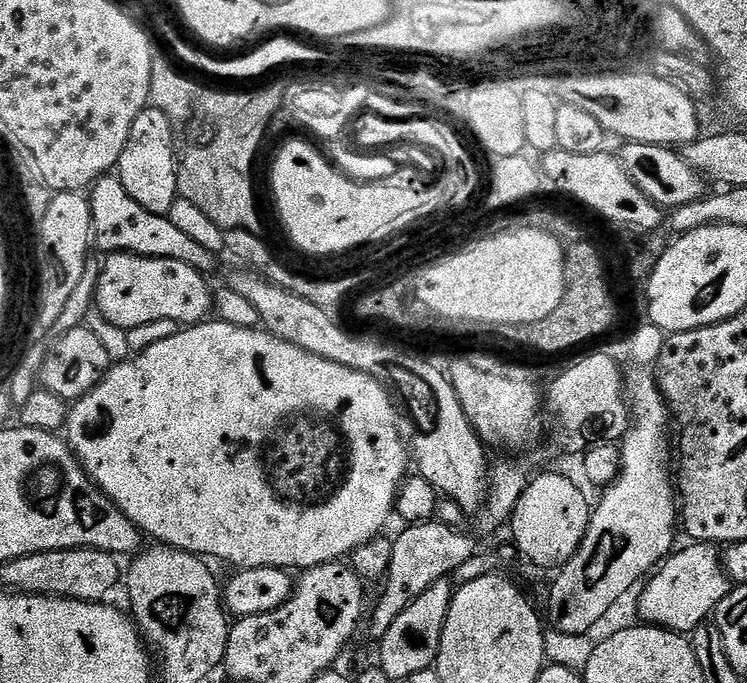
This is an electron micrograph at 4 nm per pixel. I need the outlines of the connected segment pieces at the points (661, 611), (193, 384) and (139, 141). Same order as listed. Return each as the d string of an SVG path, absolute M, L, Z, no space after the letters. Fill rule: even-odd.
M692 542L687 546L689 548L681 552L673 551L651 573L650 579L643 585L644 593L640 596L640 616L644 619L641 621L681 634L691 634L698 625L705 623L730 591L721 549L712 542Z
M201 322L185 327L183 330L176 332L172 337L168 337L164 341L154 342L152 346L144 351L137 351L132 356L134 357L133 360L128 360L125 364L117 363L115 366L109 368L103 382L94 391L86 393L84 397L71 405L66 425L66 439L71 444L72 451L79 458L81 466L83 466L84 471L87 472L90 479L100 487L100 491L107 494L115 502L118 510L122 510L122 514L126 514L126 518L130 518L130 522L136 525L144 533L145 537L151 538L153 541L161 544L167 544L169 548L177 548L183 552L192 552L195 556L201 558L213 556L216 560L229 560L230 563L236 564L232 566L235 566L237 569L270 566L271 568L283 568L285 570L297 570L296 568L307 570L309 568L316 568L320 564L335 564L343 561L345 558L351 557L354 549L366 542L370 542L375 536L381 535L385 531L384 527L387 526L388 519L393 519L396 507L396 495L400 493L400 486L406 479L406 473L409 471L407 468L410 468L410 452L406 447L406 440L404 444L403 438L400 437L400 428L396 425L396 408L392 405L393 397L390 395L389 389L381 381L375 380L370 374L359 372L350 366L342 366L338 362L330 362L318 354L310 354L290 342L280 340L267 330L261 330L260 328L239 328L238 326L230 326L223 322L212 323Z
M144 108L142 114L134 118L134 126L130 126L130 138L126 138L126 150L122 150L118 165L118 175L126 192L138 202L138 206L146 206L150 214L167 216L178 199L177 163L176 139L170 118L157 108Z

